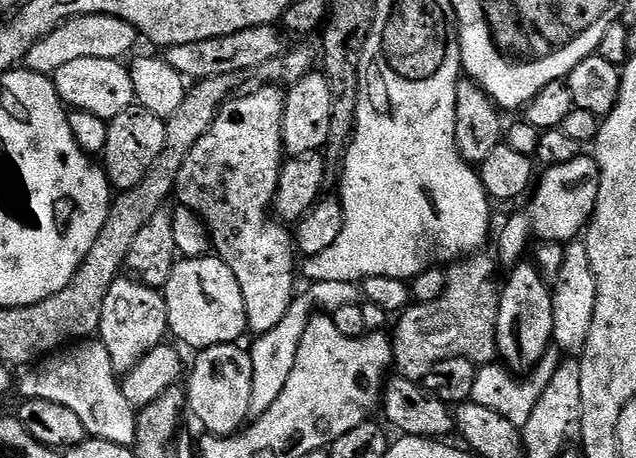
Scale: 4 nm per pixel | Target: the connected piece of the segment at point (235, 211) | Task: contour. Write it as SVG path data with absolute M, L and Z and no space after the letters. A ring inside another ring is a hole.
M261 86L265 88L257 88L254 92L249 92L246 96L240 94L234 95L232 98L222 104L221 109L217 112L215 122L211 122L211 126L207 130L207 134L203 134L203 138L199 138L199 142L195 142L195 146L191 150L191 154L187 154L187 158L183 162L183 166L179 170L179 178L175 185L176 199L181 199L180 203L186 208L190 208L192 212L197 213L201 217L201 221L209 230L209 239L211 248L216 255L227 266L231 266L231 274L235 274L235 278L239 282L239 290L243 290L243 302L247 310L247 322L249 323L248 331L253 334L270 332L275 330L275 326L279 326L279 322L283 322L283 314L287 314L287 310L291 306L295 295L293 289L293 256L295 257L295 236L292 231L289 232L284 223L276 222L272 224L269 221L269 212L271 216L271 205L274 198L277 197L277 187L279 186L279 174L283 157L286 155L285 143L281 140L283 134L283 110L285 109L285 92L277 86Z

